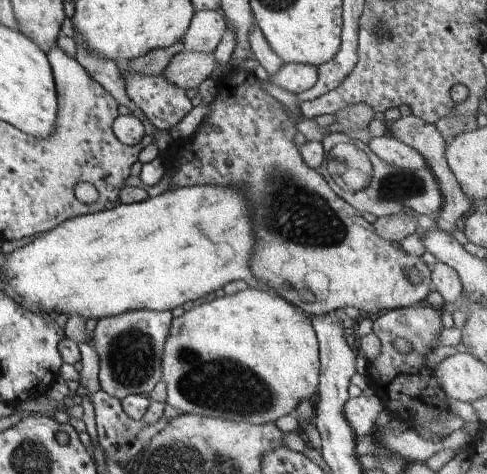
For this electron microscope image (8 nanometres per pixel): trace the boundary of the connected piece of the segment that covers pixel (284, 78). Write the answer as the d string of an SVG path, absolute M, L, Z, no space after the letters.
M285 63L276 75L269 76L269 82L273 82L293 94L309 90L318 79L318 67L301 64Z

